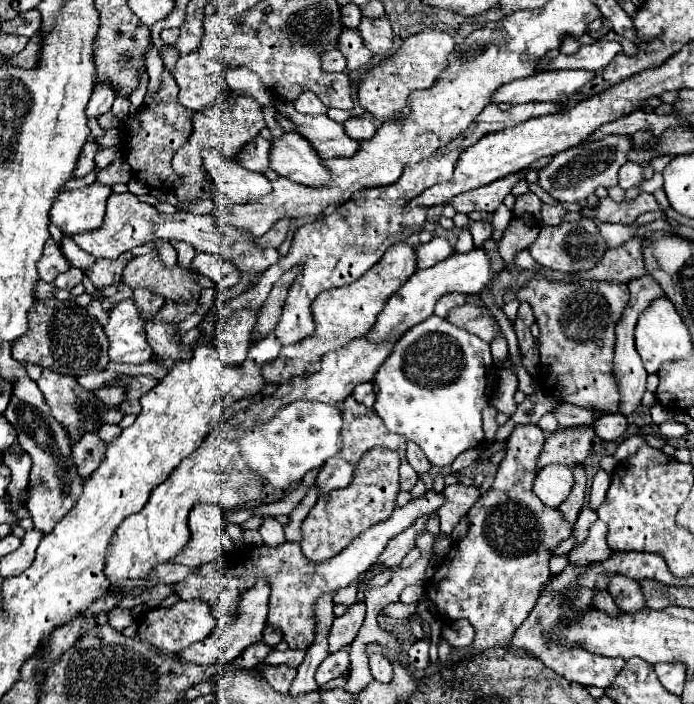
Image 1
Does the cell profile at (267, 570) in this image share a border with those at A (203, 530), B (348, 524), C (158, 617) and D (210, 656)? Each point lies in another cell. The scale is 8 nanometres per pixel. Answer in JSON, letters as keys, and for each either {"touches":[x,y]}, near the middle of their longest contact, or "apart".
{"A":{"touches":[211,561]},"B":{"touches":[346,546]},"C":{"touches":[199,600]},"D":{"touches":[268,598]}}

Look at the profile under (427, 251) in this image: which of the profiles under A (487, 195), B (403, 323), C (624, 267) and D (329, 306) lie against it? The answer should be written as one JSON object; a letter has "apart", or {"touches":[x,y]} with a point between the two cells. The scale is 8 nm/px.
{"A":"apart","B":{"touches":[437,263]},"C":"apart","D":{"touches":[415,259]}}

